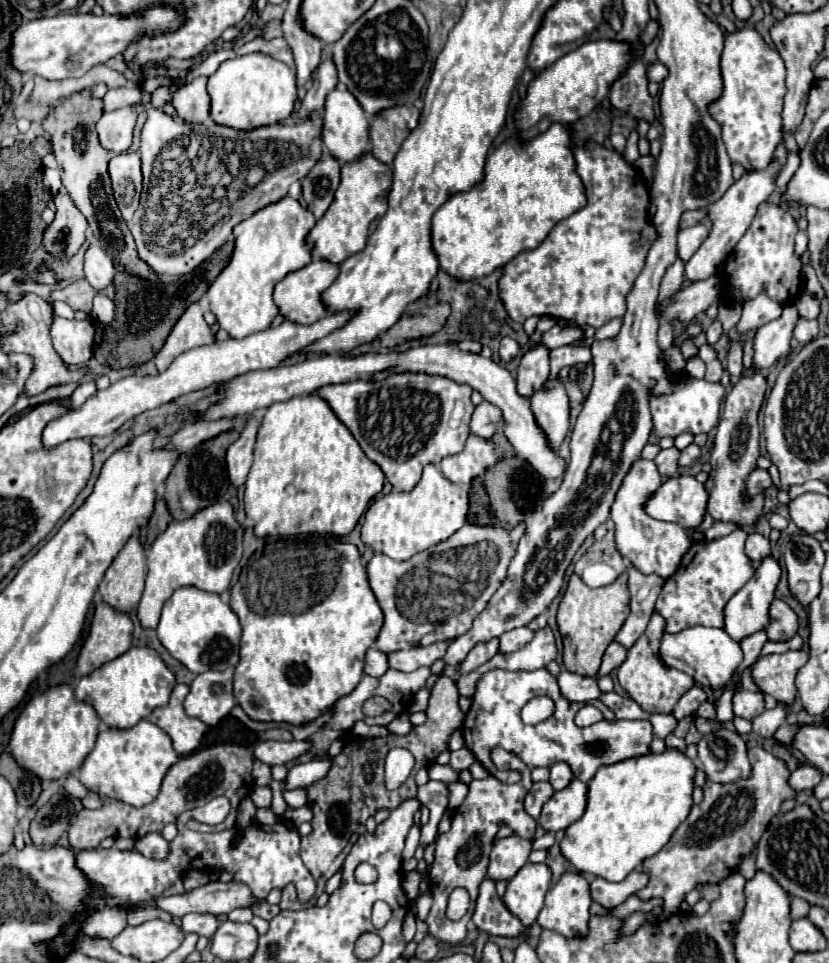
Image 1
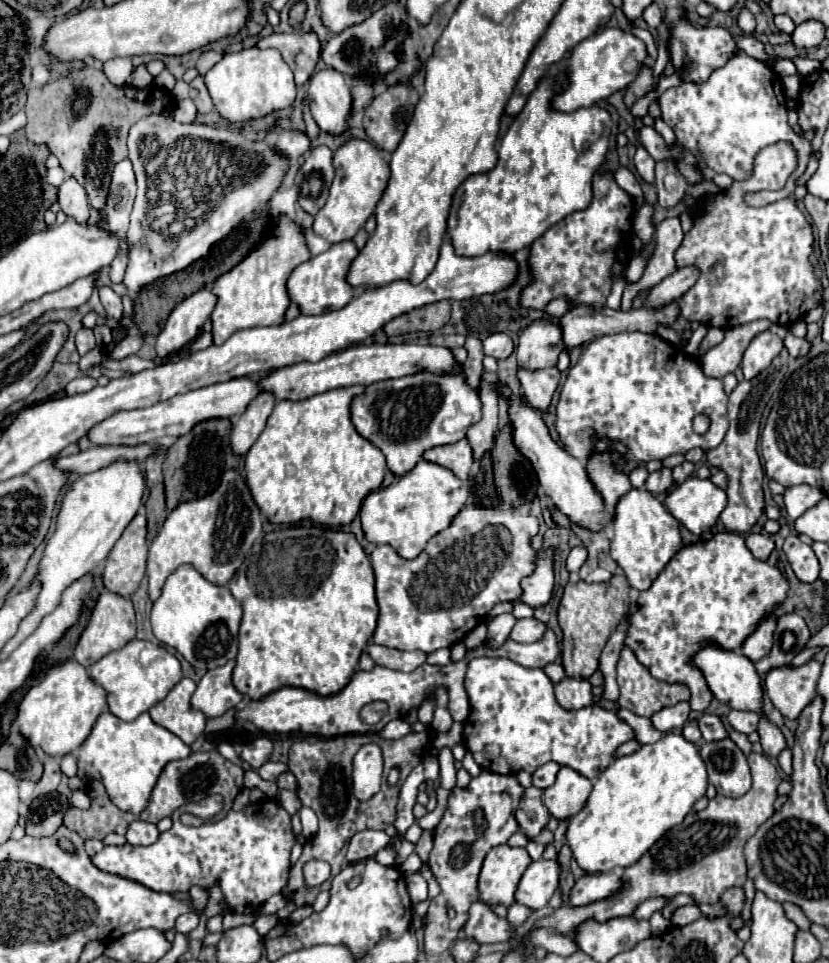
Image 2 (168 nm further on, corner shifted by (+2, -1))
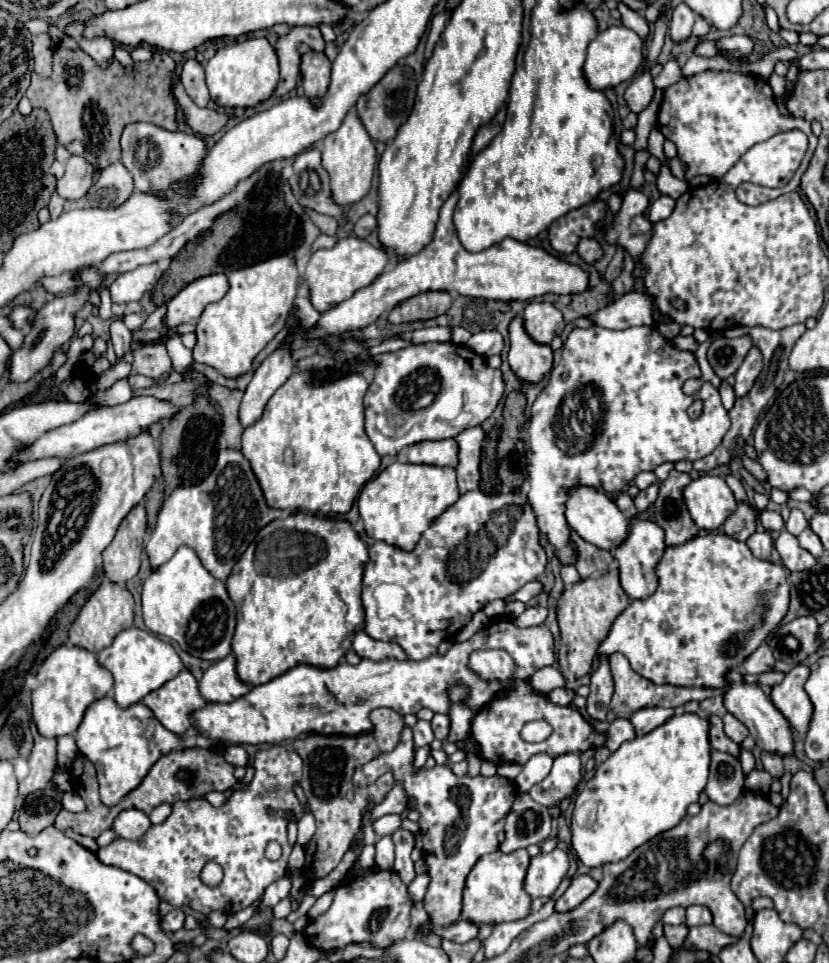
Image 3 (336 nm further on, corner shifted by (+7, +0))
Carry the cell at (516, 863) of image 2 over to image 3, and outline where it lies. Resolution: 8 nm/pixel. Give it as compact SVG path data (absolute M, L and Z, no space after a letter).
M524 848L504 854L504 852L492 852L478 860L478 864L468 874L466 886L464 886L464 900L462 900L462 918L470 920L476 926L490 924L496 926L500 922L512 922L526 918L532 908L532 896L524 892L524 876L530 864L530 856Z

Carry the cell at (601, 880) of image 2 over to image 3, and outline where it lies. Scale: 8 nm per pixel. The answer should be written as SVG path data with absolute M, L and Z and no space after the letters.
M580 874L574 876L570 888L564 892L564 896L560 896L554 904L556 912L568 912L572 908L576 908L576 904L580 904L580 900L586 900L594 890L596 890L598 882L592 880L588 874Z

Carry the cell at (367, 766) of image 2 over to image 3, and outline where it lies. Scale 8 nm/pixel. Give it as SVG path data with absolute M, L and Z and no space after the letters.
M408 726L400 732L400 742L392 752L384 752L376 756L374 760L362 764L354 772L354 784L368 786L376 778L380 778L384 772L392 772L394 780L404 784L406 804L412 802L412 808L408 810L420 812L418 826L424 842L424 860L430 866L428 870L430 886L424 898L424 908L436 926L450 926L460 918L462 888L472 866L484 854L498 850L496 834L498 830L502 830L502 826L498 824L506 818L506 814L512 808L512 802L516 798L516 786L514 782L502 776L458 778L450 770L450 766L440 766L440 764L436 764L432 770L420 768L416 772L412 730Z

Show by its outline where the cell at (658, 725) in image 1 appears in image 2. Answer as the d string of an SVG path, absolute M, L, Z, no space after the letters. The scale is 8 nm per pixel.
M619 709L617 715L619 715L625 723L629 723L629 725L633 727L633 731L635 731L635 739L641 741L641 743L655 743L655 741L659 741L659 739L663 737L663 733L657 731L657 729L653 727L653 723L651 723L649 717L635 715L635 713L627 711L627 709Z

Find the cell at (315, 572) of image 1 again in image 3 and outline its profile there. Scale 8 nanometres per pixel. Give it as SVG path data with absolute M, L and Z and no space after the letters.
M296 512L296 514L290 514L286 518L278 518L278 520L272 520L270 524L266 524L258 532L254 544L250 544L248 550L240 556L240 560L236 562L230 578L226 580L228 594L230 594L230 598L236 606L236 632L234 632L234 638L232 638L232 652L236 656L238 678L242 682L250 684L250 686L256 686L256 684L266 684L268 680L280 676L280 672L286 672L288 668L294 668L296 664L312 664L312 666L318 666L318 668L334 668L344 658L344 654L350 650L354 634L364 630L364 608L362 608L360 592L362 592L362 574L364 574L366 562L368 562L368 548L358 538L358 534L354 532L354 528L348 520L336 520L336 518L326 518L326 516L318 516L318 514Z

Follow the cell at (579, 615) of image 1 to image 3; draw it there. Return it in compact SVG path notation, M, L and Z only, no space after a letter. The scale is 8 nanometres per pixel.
M610 570L598 580L580 580L572 586L566 586L560 600L558 600L558 624L562 634L562 646L560 646L560 670L566 676L566 680L576 680L580 676L590 674L592 658L600 646L600 642L608 636L612 622L624 608L628 608L630 598L620 586L618 570Z

